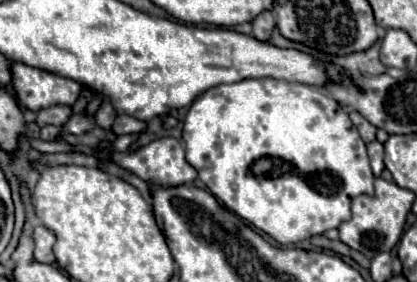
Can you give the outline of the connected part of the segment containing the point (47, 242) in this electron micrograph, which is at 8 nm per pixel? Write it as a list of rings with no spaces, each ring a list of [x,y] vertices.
[[[34,223],[34,227],[32,227],[32,239],[34,239],[34,259],[40,261],[40,263],[54,265],[56,263],[54,261],[54,253],[52,253],[54,235],[46,227]]]

